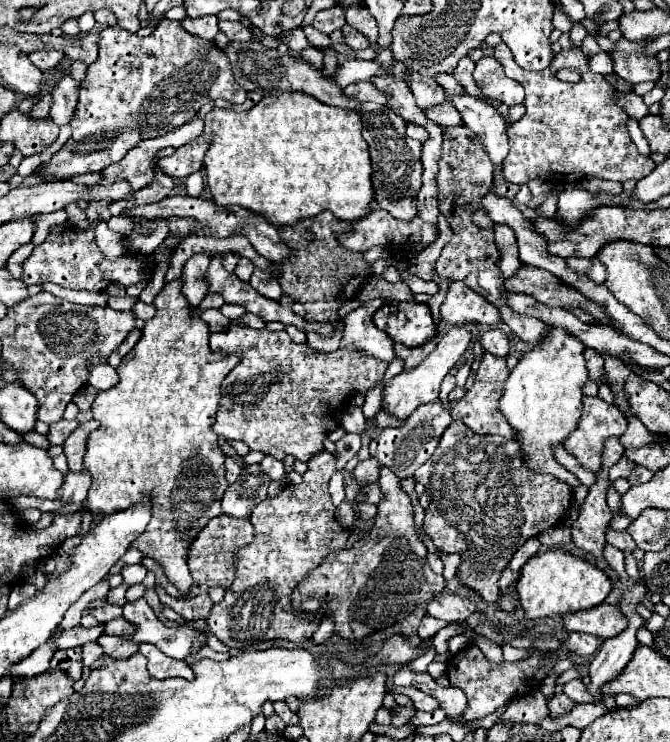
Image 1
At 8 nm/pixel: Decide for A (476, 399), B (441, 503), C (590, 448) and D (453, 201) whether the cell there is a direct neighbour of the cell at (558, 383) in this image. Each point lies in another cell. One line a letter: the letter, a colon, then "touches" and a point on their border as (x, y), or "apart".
A: touches (499, 407)
B: touches (526, 462)
C: touches (578, 419)
D: touches (541, 337)

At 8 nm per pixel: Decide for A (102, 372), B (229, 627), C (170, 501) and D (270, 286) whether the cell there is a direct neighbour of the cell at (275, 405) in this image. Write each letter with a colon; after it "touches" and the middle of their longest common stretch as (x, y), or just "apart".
A: apart
B: touches (315, 454)
C: touches (222, 380)
D: apart

